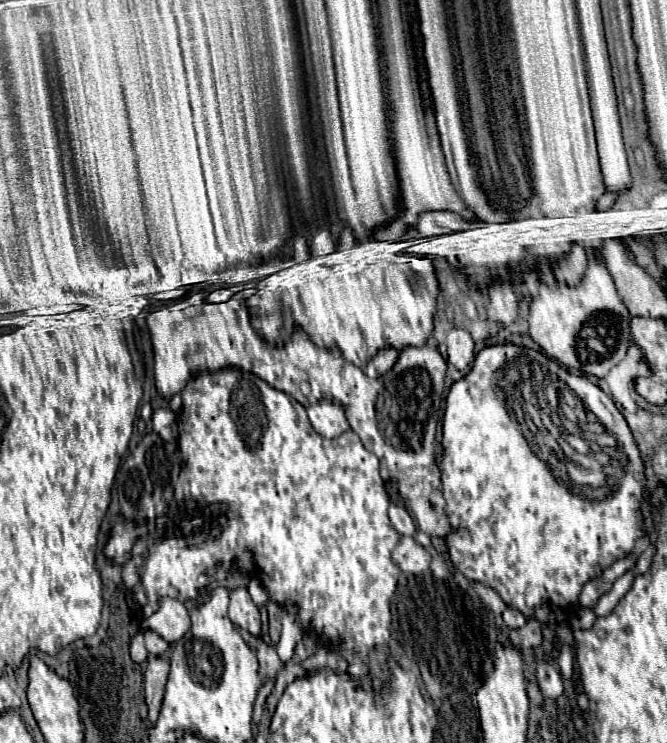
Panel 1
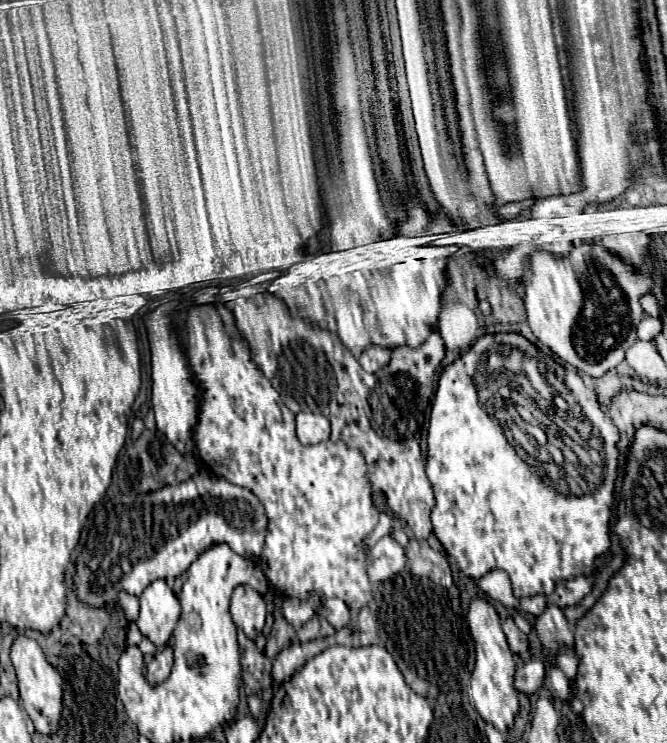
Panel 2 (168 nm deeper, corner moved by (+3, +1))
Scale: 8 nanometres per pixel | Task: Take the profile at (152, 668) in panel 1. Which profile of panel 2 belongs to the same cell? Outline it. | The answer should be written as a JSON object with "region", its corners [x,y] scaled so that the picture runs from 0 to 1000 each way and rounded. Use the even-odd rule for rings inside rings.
{"region":[[[249,869],[231,880],[228,891],[219,894],[219,915],[225,918],[225,923],[237,923],[255,910],[255,902],[258,902],[258,872]]]}

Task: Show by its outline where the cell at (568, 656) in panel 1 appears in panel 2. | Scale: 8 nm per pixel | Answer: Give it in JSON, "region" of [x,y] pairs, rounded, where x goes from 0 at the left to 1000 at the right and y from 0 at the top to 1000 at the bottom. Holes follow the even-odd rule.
{"region":[[[831,896],[831,899],[825,902],[825,918],[828,918],[828,926],[831,926],[834,937],[837,937],[840,942],[852,942],[852,937],[855,937],[855,921],[852,921],[849,907],[846,907],[837,896]]]}

